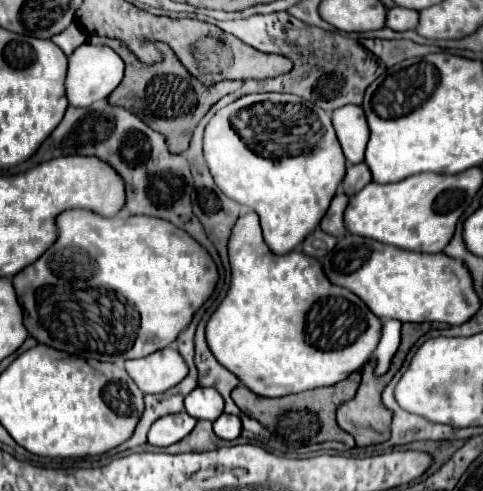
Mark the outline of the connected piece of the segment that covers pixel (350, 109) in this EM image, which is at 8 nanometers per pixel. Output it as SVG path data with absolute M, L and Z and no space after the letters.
M341 106L333 110L333 128L349 164L363 162L363 152L369 140L369 128L361 106Z

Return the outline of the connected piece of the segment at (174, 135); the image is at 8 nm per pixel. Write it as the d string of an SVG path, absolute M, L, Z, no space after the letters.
M161 42L159 46L161 52L165 54L165 60L161 64L145 66L141 62L125 62L125 78L121 80L117 90L109 96L109 104L121 106L139 116L147 126L165 136L171 154L183 154L185 148L189 146L189 136L193 128L207 114L207 110L225 94L235 92L241 86L241 82L223 80L213 86L205 86L195 76L189 74L189 70L179 62L177 54L169 50L167 44Z

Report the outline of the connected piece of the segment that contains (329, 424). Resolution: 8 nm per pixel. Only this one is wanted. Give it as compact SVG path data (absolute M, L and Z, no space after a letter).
M353 372L343 382L337 382L333 386L315 388L315 390L307 390L307 392L301 392L301 394L285 396L285 398L263 398L263 396L249 392L249 388L245 388L243 384L239 384L231 392L231 398L243 414L261 422L273 436L281 438L287 446L297 448L297 446L305 446L305 444L319 444L319 442L325 442L325 440L335 440L335 442L343 442L349 448L353 448L355 446L353 436L347 434L345 430L341 430L335 422L335 408L341 402L347 402L355 396L359 382L361 382L361 374Z

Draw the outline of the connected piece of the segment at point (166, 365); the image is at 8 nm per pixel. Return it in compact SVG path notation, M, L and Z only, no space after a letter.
M173 346L145 358L127 360L125 370L143 394L161 394L177 386L187 376L187 364Z

